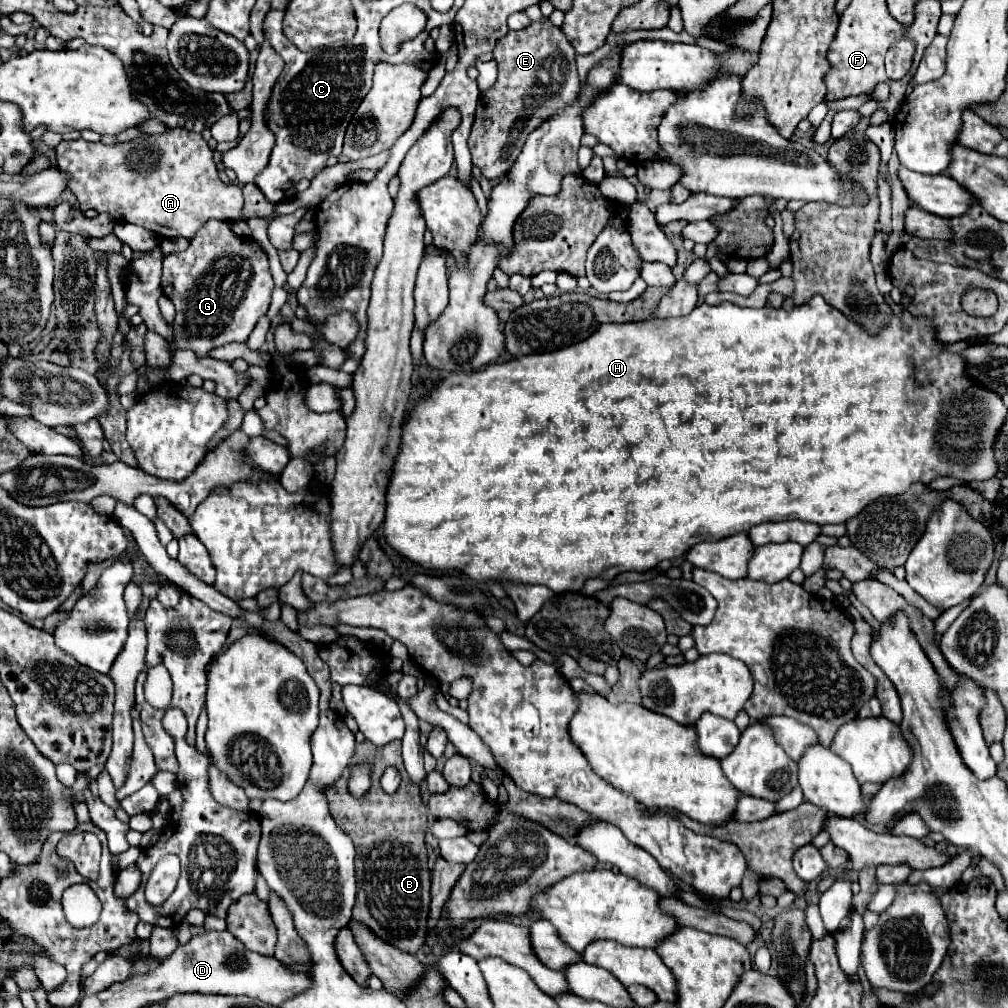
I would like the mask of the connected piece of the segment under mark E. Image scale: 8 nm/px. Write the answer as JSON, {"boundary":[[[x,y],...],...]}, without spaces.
{"boundary":[[[532,23],[520,31],[508,31],[492,51],[498,63],[496,83],[480,93],[474,123],[468,137],[472,163],[488,179],[500,179],[520,155],[526,137],[540,127],[556,109],[572,103],[580,91],[576,71],[576,51],[570,47],[562,29]]]}

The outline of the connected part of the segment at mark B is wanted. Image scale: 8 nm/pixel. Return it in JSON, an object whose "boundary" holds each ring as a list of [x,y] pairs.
{"boundary":[[[394,741],[382,747],[376,753],[374,765],[376,765],[374,769],[376,779],[382,777],[386,767],[396,767],[404,783],[400,783],[400,787],[392,795],[384,793],[380,783],[372,783],[372,789],[364,797],[354,799],[346,789],[348,777],[340,777],[334,785],[326,787],[326,801],[328,801],[328,809],[334,821],[342,829],[346,829],[346,833],[352,837],[356,845],[358,895],[356,895],[356,907],[354,907],[352,919],[366,925],[382,941],[414,955],[426,941],[426,919],[428,919],[428,909],[430,909],[430,871],[428,871],[428,857],[426,857],[426,843],[424,843],[424,835],[428,827],[428,807],[424,807],[420,799],[420,789],[410,787],[410,783],[406,783],[408,779],[406,779],[406,771],[402,771],[400,741]]]}

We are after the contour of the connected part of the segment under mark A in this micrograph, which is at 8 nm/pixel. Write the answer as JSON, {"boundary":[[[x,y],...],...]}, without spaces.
{"boundary":[[[170,129],[164,135],[146,135],[142,139],[134,139],[128,143],[104,145],[104,143],[88,143],[84,139],[62,141],[56,147],[58,167],[62,171],[70,171],[70,191],[80,199],[82,211],[96,209],[98,213],[106,211],[116,221],[126,221],[132,225],[140,225],[160,239],[184,237],[192,239],[206,223],[206,219],[222,219],[234,221],[242,211],[242,189],[234,185],[224,185],[218,179],[218,171],[214,165],[214,153],[200,133],[190,133],[186,129]]]}

